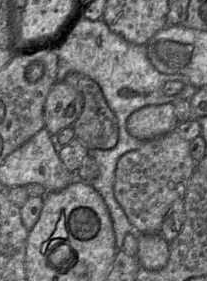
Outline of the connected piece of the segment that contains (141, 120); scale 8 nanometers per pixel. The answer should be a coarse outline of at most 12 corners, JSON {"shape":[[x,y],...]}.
{"shape":[[174,104],[147,105],[127,119],[127,131],[150,140],[176,129]]}

